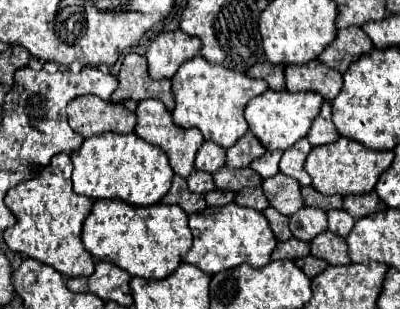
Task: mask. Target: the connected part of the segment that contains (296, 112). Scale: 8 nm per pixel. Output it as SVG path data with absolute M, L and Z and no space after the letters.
M266 90L264 94L252 98L246 104L244 116L248 122L250 132L262 142L262 146L266 150L286 150L290 148L294 142L298 142L300 138L304 138L312 126L312 120L318 116L320 106L322 106L322 96L318 96L316 92L272 92Z

